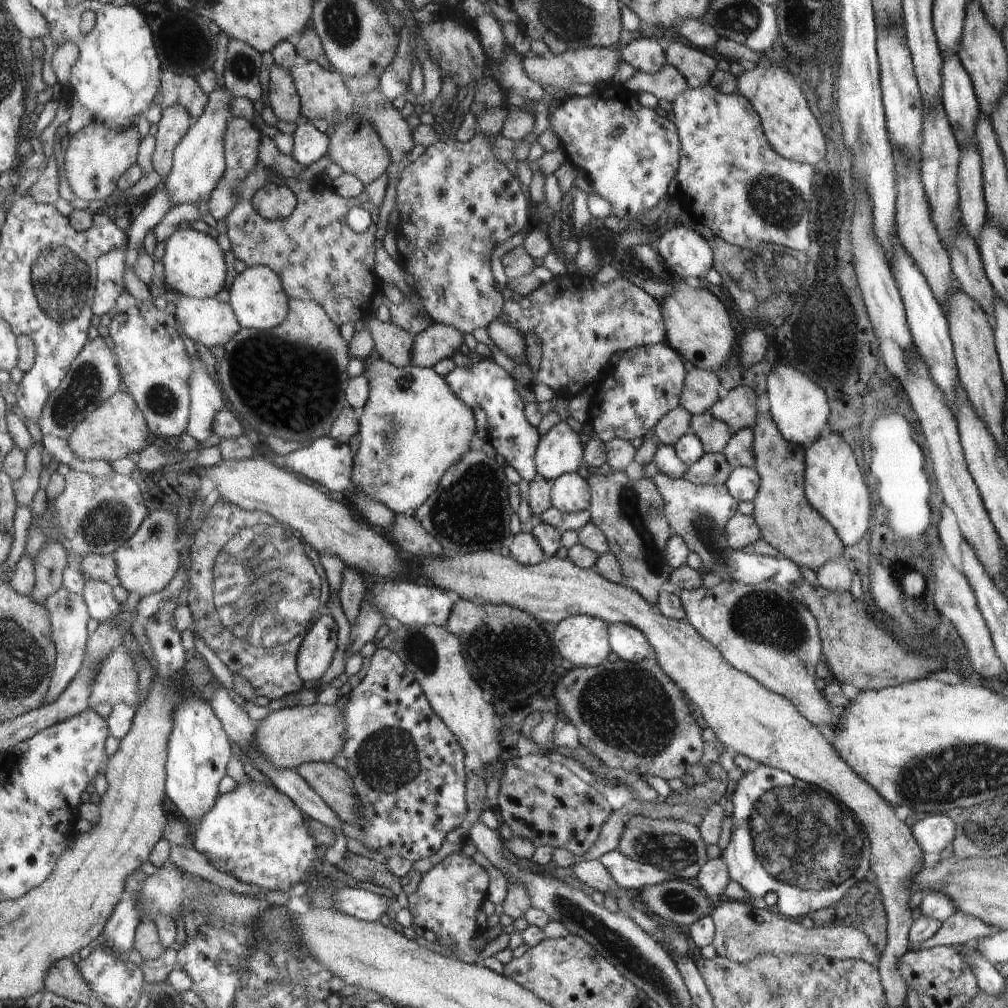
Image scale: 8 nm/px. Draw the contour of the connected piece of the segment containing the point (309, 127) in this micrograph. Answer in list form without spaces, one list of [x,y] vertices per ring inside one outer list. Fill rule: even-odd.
[[[310,121],[298,122],[297,126],[289,154],[300,166],[310,166],[329,152],[329,135],[321,133]]]

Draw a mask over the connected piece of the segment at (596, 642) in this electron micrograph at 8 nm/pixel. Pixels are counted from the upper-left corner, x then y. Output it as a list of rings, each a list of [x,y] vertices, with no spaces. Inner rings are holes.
[[[576,615],[553,626],[554,642],[562,658],[578,666],[604,663],[610,652],[608,622],[598,617]]]

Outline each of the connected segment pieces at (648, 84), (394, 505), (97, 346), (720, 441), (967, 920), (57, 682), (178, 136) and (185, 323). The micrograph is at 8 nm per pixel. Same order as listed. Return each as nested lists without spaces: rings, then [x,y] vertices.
[[[666,64],[656,74],[636,71],[636,74],[628,81],[628,88],[635,92],[650,92],[658,100],[674,102],[674,98],[688,88],[688,82],[674,66]]]
[[[378,354],[364,363],[364,375],[369,381],[369,398],[359,418],[357,434],[360,447],[353,458],[352,483],[346,494],[352,492],[370,496],[395,514],[411,515],[437,491],[446,471],[461,463],[472,451],[470,442],[474,438],[474,416],[470,406],[450,388],[446,378],[434,372],[432,367],[422,368],[412,364],[400,368],[382,360]]]
[[[102,333],[95,340],[90,341],[82,354],[74,361],[70,374],[62,382],[61,388],[53,394],[53,398],[46,404],[46,410],[40,420],[41,432],[46,451],[59,462],[68,464],[71,469],[78,472],[90,472],[94,476],[108,478],[114,474],[114,468],[108,460],[82,460],[78,452],[74,452],[70,438],[76,428],[86,420],[95,410],[102,408],[104,403],[118,392],[125,390],[122,370],[114,354],[106,343],[106,336]]]
[[[706,411],[693,415],[690,432],[700,438],[705,453],[721,453],[730,440],[732,430],[725,422]]]
[[[956,911],[952,918],[945,920],[941,924],[940,930],[932,939],[920,944],[920,949],[930,949],[939,946],[959,946],[970,945],[980,938],[990,936],[995,929],[988,924],[984,924],[980,918],[966,916],[962,912]]]
[[[65,586],[48,598],[49,611],[54,629],[55,641],[58,647],[59,657],[56,663],[56,674],[52,678],[52,686],[48,693],[48,704],[53,703],[71,684],[72,680],[80,674],[86,660],[86,651],[92,632],[88,630],[88,622],[92,619],[90,606],[86,602],[85,594],[70,592]]]
[[[181,104],[163,109],[163,118],[159,122],[159,131],[157,132],[154,166],[164,181],[174,172],[178,146],[189,135],[194,123],[189,109]]]
[[[184,295],[177,303],[175,316],[184,335],[209,348],[222,344],[225,347],[242,329],[231,302]]]

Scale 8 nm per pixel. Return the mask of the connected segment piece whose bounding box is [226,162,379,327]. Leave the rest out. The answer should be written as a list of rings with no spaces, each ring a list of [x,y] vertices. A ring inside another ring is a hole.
[[[259,162],[254,170],[238,184],[238,204],[226,222],[232,249],[238,260],[242,260],[247,267],[262,264],[272,268],[281,277],[290,300],[310,300],[321,305],[329,313],[334,324],[340,327],[347,322],[356,322],[368,316],[372,298],[376,296],[374,292],[374,236],[377,230],[378,213],[379,207],[362,197],[341,197],[324,176],[319,175],[312,180],[284,178],[272,168],[266,168],[266,164]],[[270,183],[286,186],[296,195],[296,208],[288,218],[266,220],[254,210],[252,206],[254,194]],[[356,206],[365,208],[373,215],[370,226],[362,233],[354,232],[346,220],[348,212]]]

